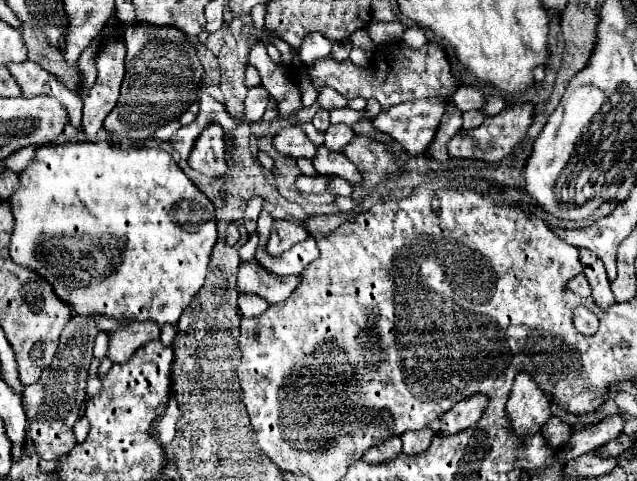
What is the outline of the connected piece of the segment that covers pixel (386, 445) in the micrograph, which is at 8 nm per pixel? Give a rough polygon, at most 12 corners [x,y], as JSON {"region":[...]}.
{"region":[[390,436],[368,448],[362,458],[374,464],[402,452],[400,436]]}

